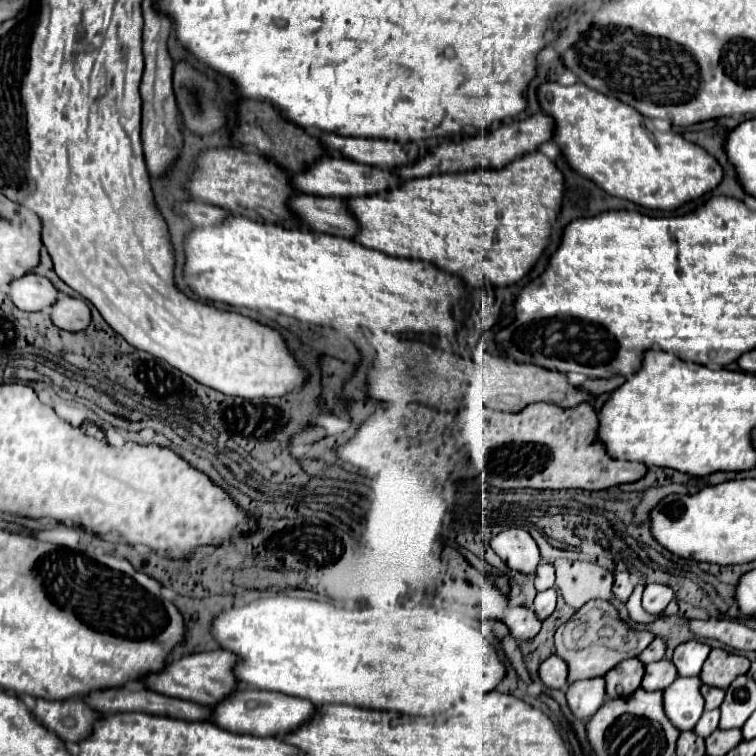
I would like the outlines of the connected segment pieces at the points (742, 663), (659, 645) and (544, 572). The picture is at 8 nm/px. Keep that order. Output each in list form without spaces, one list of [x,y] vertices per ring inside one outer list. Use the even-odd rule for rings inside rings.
[[[712,650],[710,656],[704,662],[704,668],[700,672],[700,680],[706,686],[716,686],[716,688],[728,688],[730,682],[746,674],[750,668],[750,660],[738,654],[730,654],[726,650]]]
[[[656,638],[656,640],[638,656],[638,660],[640,660],[644,666],[646,666],[646,664],[652,664],[652,662],[658,662],[658,660],[664,658],[664,650],[666,650],[664,640]]]
[[[540,564],[536,570],[536,590],[544,592],[550,588],[554,588],[554,568],[552,564]]]

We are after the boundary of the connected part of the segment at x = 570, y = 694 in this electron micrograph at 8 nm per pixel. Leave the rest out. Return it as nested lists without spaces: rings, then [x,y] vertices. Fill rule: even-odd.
[[[592,678],[592,680],[582,680],[578,684],[572,684],[566,692],[566,700],[570,706],[570,712],[580,718],[580,720],[590,720],[598,708],[604,704],[604,680],[602,678]]]

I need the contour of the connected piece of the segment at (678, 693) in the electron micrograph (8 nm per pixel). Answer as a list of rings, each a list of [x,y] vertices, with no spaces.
[[[676,678],[664,690],[664,712],[668,720],[680,730],[692,730],[704,712],[704,698],[700,696],[698,678]]]

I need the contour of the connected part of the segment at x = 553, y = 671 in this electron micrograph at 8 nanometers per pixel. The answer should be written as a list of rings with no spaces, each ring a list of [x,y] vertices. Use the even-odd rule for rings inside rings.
[[[550,656],[548,660],[544,660],[538,668],[540,680],[548,686],[548,688],[564,688],[566,686],[566,676],[568,676],[568,668],[564,664],[564,660],[560,660],[558,656]]]

